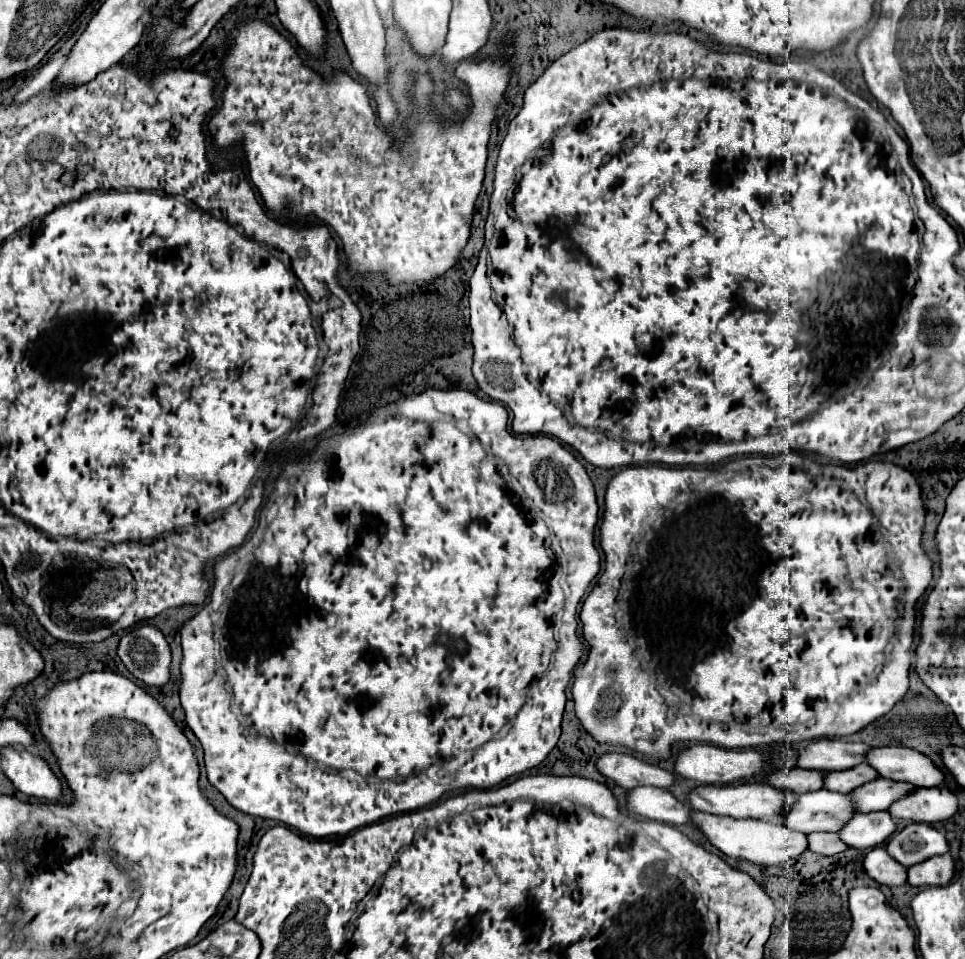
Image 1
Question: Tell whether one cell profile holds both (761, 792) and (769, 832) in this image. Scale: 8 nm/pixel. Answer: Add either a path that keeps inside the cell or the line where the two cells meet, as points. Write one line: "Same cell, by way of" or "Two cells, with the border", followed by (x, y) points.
Two cells, with the border (692, 810), (710, 813), (712, 816), (719, 817), (734, 817), (737, 819), (760, 819), (765, 821), (773, 821)

